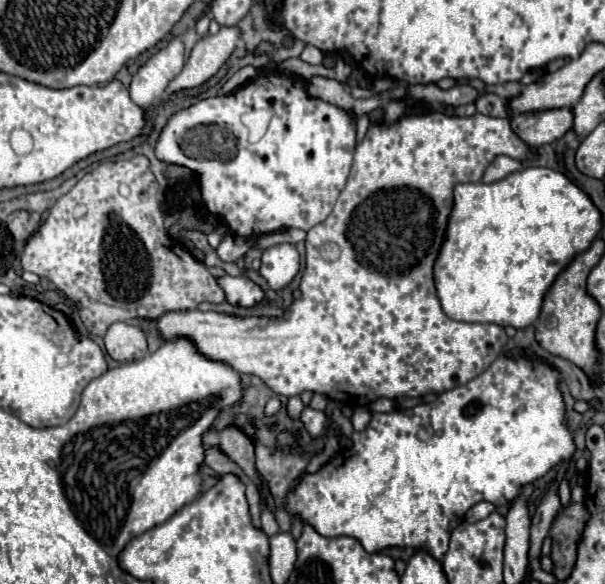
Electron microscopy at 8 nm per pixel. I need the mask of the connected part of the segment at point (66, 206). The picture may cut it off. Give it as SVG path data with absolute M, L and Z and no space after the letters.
M144 155L128 161L102 163L88 171L66 195L50 209L46 221L28 239L22 253L24 271L50 279L60 291L78 305L80 319L90 335L104 335L116 321L154 321L168 311L190 311L202 301L222 303L224 291L208 267L196 261L182 245L180 255L164 231L164 219L158 201L158 181Z

